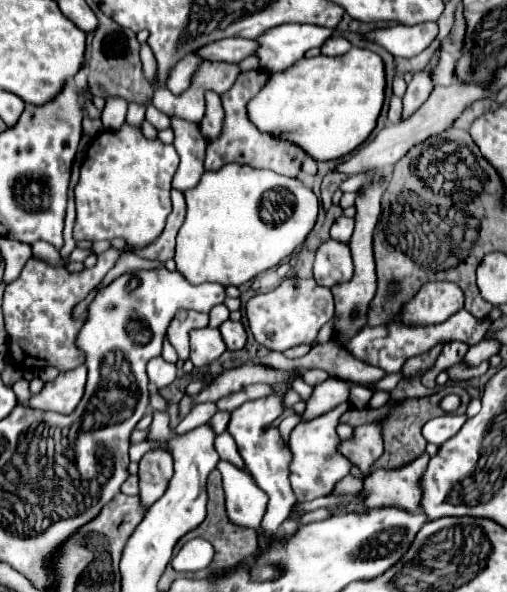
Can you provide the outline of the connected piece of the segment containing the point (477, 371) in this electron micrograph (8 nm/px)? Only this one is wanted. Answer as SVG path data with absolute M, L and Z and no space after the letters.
M459 361L457 365L453 365L453 367L445 369L445 371L447 371L447 375L449 375L451 381L469 381L473 377L481 377L487 371L487 367L489 367L487 361L483 361L481 365L475 365L475 367L467 365L465 361Z

